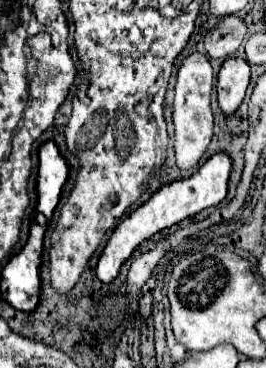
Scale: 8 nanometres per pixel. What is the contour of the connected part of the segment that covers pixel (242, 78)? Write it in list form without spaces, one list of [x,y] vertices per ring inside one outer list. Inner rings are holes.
[[[228,57],[218,73],[218,103],[224,113],[234,113],[248,89],[250,67],[244,59]]]

